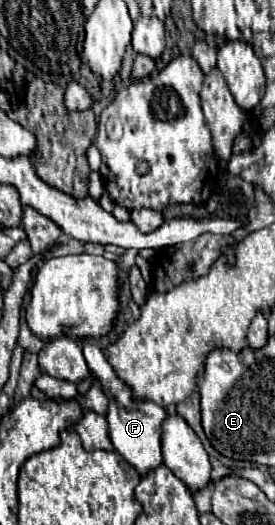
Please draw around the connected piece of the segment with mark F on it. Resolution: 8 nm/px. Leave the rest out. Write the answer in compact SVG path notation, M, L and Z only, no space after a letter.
M83 344L83 356L87 360L89 370L101 380L103 392L111 398L109 412L107 412L107 422L109 422L109 436L115 446L115 450L139 472L139 476L145 476L147 472L153 472L157 466L163 464L163 452L161 452L161 432L163 432L163 422L167 420L169 412L167 408L145 400L145 402L135 402L131 398L131 392L125 388L125 384L115 376L113 368L105 360L101 348L93 344Z

